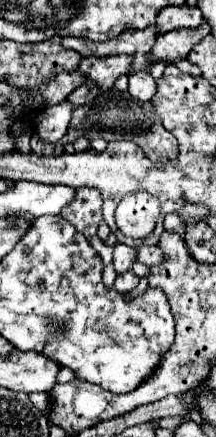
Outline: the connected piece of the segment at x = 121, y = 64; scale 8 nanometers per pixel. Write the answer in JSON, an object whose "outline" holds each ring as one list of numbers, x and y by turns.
{"outline":[[113,55,113,57,85,57,77,67,79,73,85,73,87,81,97,83,103,91,111,89,119,75,127,75,131,67,131,57]]}

